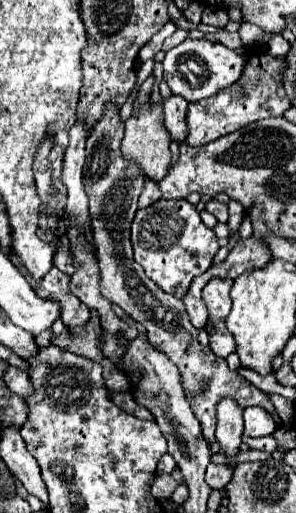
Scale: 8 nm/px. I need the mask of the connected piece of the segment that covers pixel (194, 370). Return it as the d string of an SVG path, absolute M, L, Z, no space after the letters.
M106 106L106 114L104 118L94 126L94 130L88 136L86 142L86 166L84 166L84 190L88 194L90 200L90 216L92 216L92 232L94 232L94 246L96 246L96 254L98 254L98 266L100 266L100 290L102 294L110 300L116 302L132 320L136 320L138 324L142 324L148 330L148 338L150 342L160 348L180 370L182 380L184 380L184 390L188 396L190 406L194 408L196 418L202 424L202 434L208 442L214 442L214 430L216 430L216 406L224 396L232 396L236 400L236 404L240 408L248 408L248 406L260 406L268 412L272 412L274 416L276 410L272 406L272 402L266 398L266 394L262 390L258 390L254 384L250 384L246 378L242 378L236 370L228 368L228 362L224 358L218 358L212 350L204 348L198 340L196 334L198 330L192 326L186 308L182 304L180 298L174 298L172 294L166 294L164 290L158 290L158 284L154 284L142 270L142 266L134 260L134 248L130 242L130 224L132 218L136 214L136 202L138 196L144 188L146 178L142 178L142 170L138 170L138 166L130 166L130 162L122 160L120 154L120 140L124 136L124 124L120 122L118 110L114 110L114 106Z

